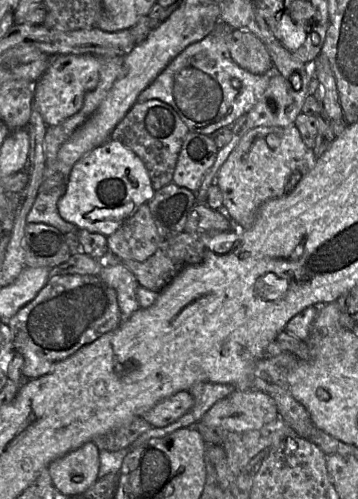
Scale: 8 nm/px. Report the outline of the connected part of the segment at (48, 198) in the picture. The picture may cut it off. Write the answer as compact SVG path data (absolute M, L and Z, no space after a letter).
M60 185L48 192L38 192L32 208L26 216L27 223L45 223L62 233L77 233L77 228L71 222L64 220L58 211L58 200L66 192L66 185Z

